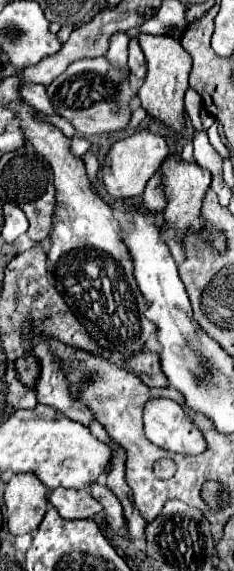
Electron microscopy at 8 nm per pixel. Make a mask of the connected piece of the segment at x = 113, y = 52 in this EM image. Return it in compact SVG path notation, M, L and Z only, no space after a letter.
M115 33L109 39L109 49L107 49L105 57L119 71L127 71L127 45L129 45L129 37L125 33Z

